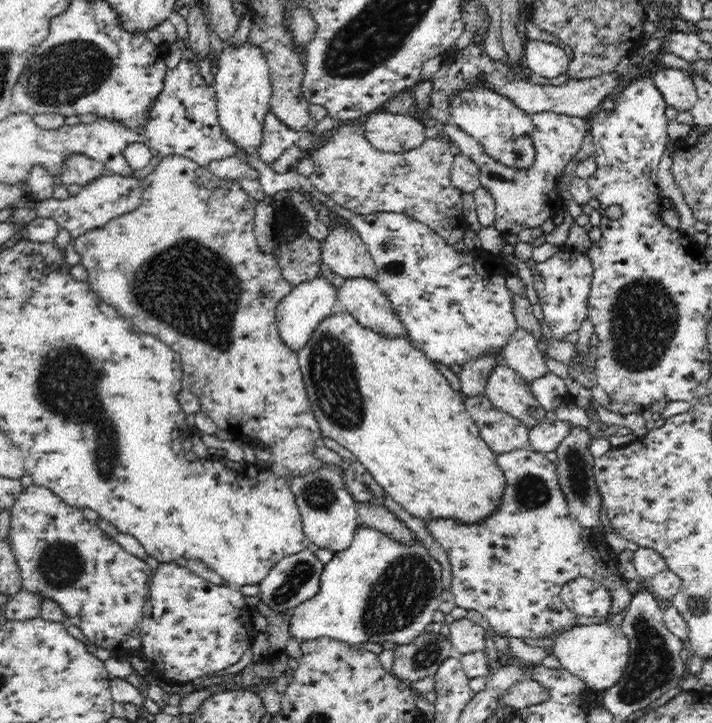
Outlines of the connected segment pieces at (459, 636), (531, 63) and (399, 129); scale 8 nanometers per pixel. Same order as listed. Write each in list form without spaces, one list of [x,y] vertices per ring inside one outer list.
[[[466,618],[456,619],[450,626],[449,639],[455,655],[484,651],[484,629],[478,623]]]
[[[528,40],[525,44],[523,55],[524,69],[553,79],[567,72],[571,59],[564,48],[542,40]]]
[[[411,111],[406,113],[397,112],[375,112],[369,114],[364,122],[364,136],[366,140],[376,149],[382,152],[401,153],[418,148],[426,139],[424,133],[426,121],[417,118]]]

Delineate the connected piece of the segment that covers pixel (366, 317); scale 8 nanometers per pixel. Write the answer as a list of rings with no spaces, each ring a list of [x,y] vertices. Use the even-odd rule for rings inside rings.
[[[356,276],[344,279],[337,290],[337,299],[366,328],[384,336],[406,335],[404,325],[374,278]]]

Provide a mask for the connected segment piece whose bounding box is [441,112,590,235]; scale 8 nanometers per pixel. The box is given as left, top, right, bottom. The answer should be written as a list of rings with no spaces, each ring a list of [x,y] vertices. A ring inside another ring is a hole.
[[[540,112],[530,116],[533,122],[534,156],[533,164],[526,169],[516,169],[492,158],[474,137],[460,130],[456,125],[441,125],[441,136],[449,139],[454,149],[472,160],[479,169],[481,187],[495,200],[494,226],[506,234],[518,234],[526,228],[542,226],[561,209],[561,198],[556,190],[564,166],[580,150],[582,139],[590,127],[587,118],[578,118],[552,112]]]

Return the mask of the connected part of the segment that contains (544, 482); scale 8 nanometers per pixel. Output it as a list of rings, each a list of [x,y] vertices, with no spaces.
[[[522,449],[497,453],[495,457],[498,467],[504,473],[505,484],[500,504],[491,516],[477,524],[446,518],[424,521],[430,536],[448,555],[452,569],[451,592],[456,606],[480,612],[491,628],[502,637],[523,639],[550,636],[554,632],[563,633],[574,627],[577,616],[564,606],[560,593],[564,584],[576,578],[596,579],[606,589],[610,589],[614,604],[608,618],[631,604],[633,596],[617,571],[617,557],[608,552],[604,544],[598,544],[591,530],[572,519],[555,463],[545,453]]]

